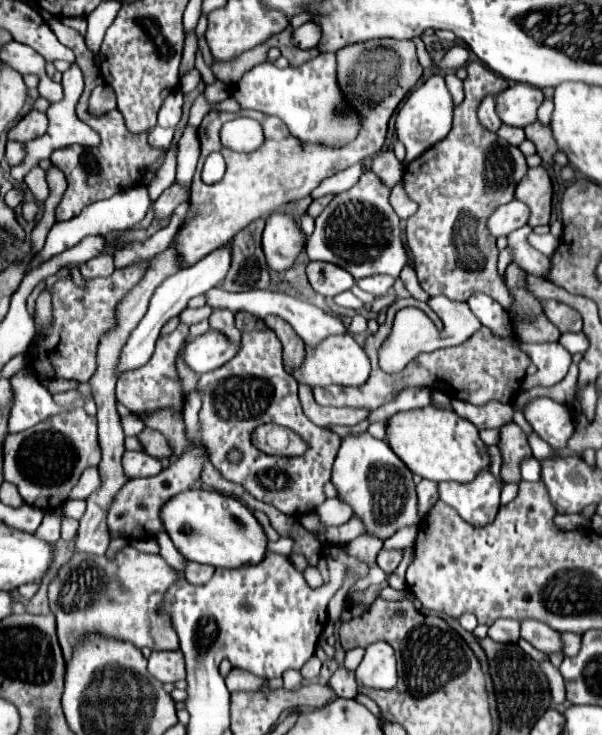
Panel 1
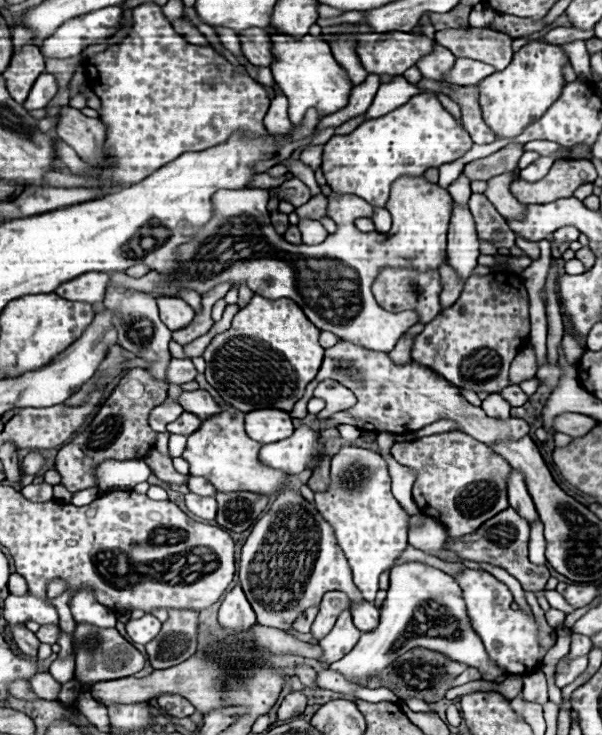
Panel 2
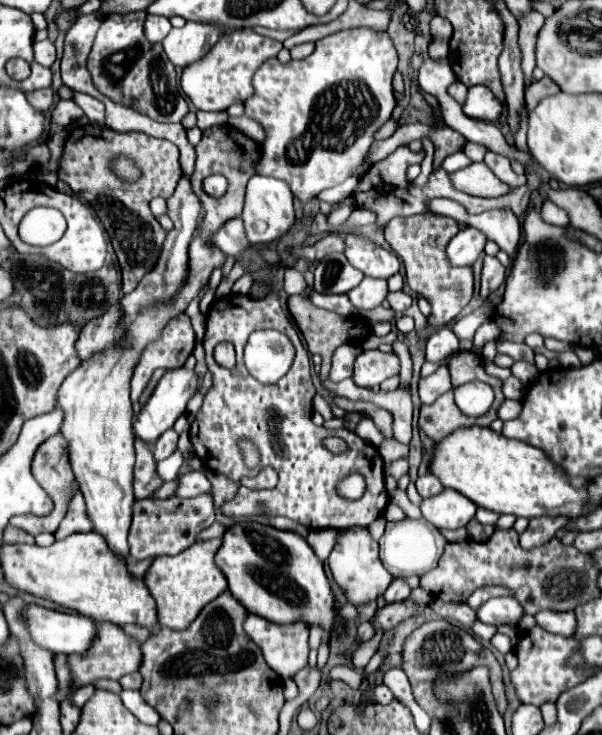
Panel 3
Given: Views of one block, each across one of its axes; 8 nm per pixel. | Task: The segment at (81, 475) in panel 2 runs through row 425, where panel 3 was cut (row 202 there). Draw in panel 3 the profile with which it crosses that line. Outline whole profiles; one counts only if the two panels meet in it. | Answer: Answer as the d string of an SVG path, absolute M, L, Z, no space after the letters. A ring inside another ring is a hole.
M98 124L78 126L70 132L66 140L58 178L66 182L78 198L84 196L84 200L96 210L98 218L104 222L104 228L110 236L122 268L122 290L124 294L132 292L146 276L146 272L154 270L158 254L162 252L162 244L166 240L166 232L152 216L148 202L156 196L172 194L178 180L182 178L178 148L168 140L150 138L142 132L120 134ZM116 154L126 154L134 158L134 162L142 168L142 178L138 182L122 184L122 180L118 180L110 172L108 160Z

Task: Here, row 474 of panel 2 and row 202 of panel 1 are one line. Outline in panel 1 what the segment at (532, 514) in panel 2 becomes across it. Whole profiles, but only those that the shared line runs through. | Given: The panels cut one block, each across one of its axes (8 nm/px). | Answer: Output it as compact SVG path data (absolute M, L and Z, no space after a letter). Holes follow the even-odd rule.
M512 200L510 204L500 206L488 220L488 230L492 236L508 236L510 232L522 228L530 218L530 210L524 202Z

